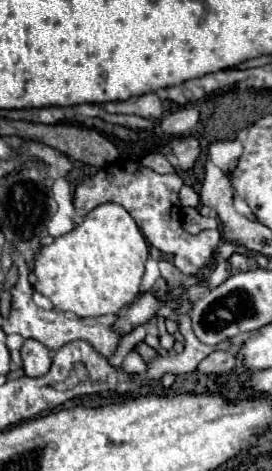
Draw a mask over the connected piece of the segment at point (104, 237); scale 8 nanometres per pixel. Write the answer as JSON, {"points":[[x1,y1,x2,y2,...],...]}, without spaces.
{"points":[[105,203,95,207,85,221,71,233,55,239,51,245,41,247,41,255,35,261,33,273,37,275,35,291,51,299,51,303,61,311,71,311,77,317,99,317,115,315,125,305,133,303,141,293,141,279,145,273,145,261,149,257,149,247,139,231,135,219,115,203]]}

